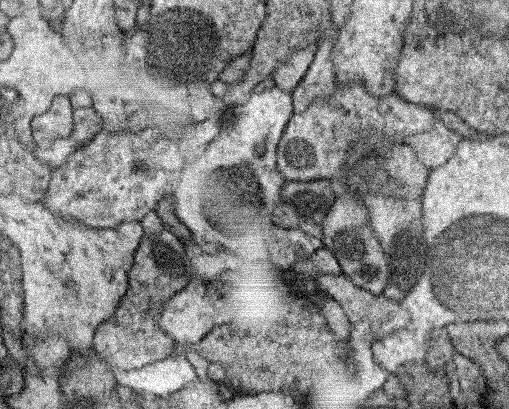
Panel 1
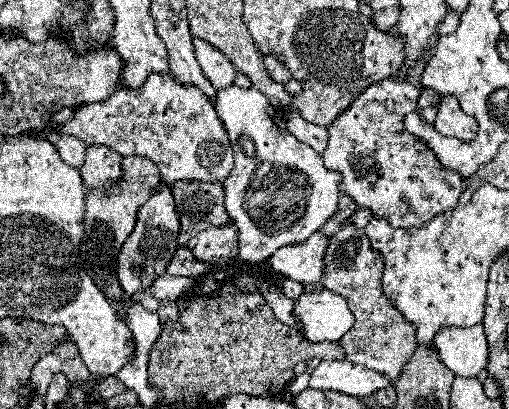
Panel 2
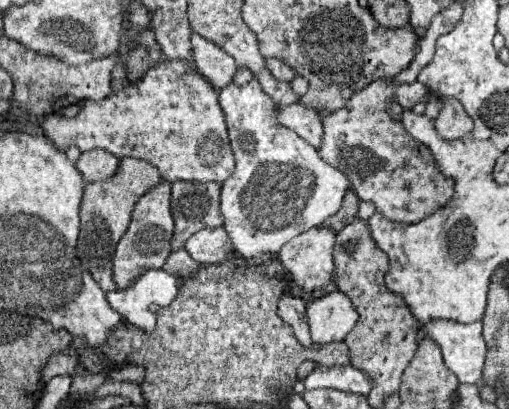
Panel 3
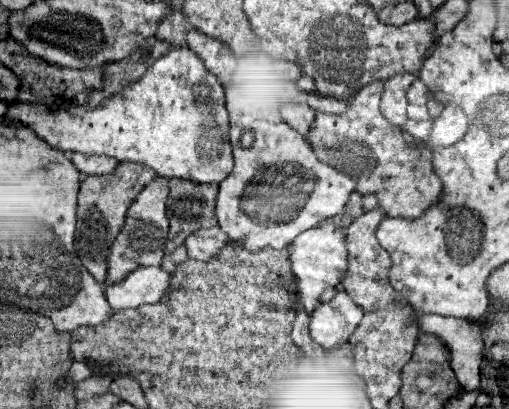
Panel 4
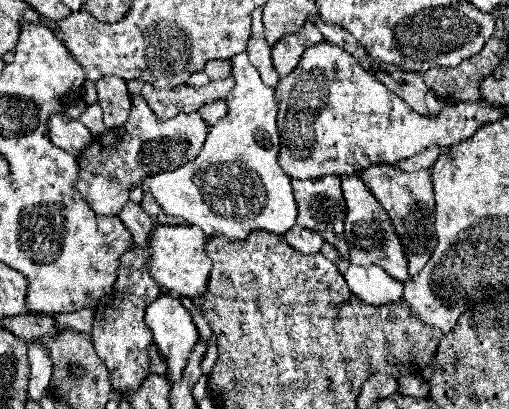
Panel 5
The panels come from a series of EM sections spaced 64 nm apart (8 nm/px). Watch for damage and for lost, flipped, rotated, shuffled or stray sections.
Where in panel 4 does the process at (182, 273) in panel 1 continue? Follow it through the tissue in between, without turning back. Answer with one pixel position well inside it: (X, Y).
(385, 341)

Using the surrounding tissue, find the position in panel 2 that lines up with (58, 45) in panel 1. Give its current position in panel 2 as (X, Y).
(450, 45)

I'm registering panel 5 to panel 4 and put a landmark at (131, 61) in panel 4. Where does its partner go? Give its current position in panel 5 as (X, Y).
(377, 61)

